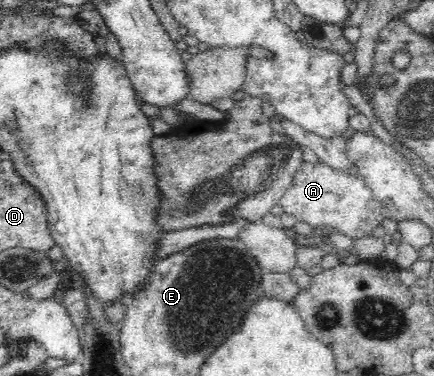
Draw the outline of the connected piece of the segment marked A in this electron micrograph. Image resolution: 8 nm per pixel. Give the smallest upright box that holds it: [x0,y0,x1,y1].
[279,162,384,240]

